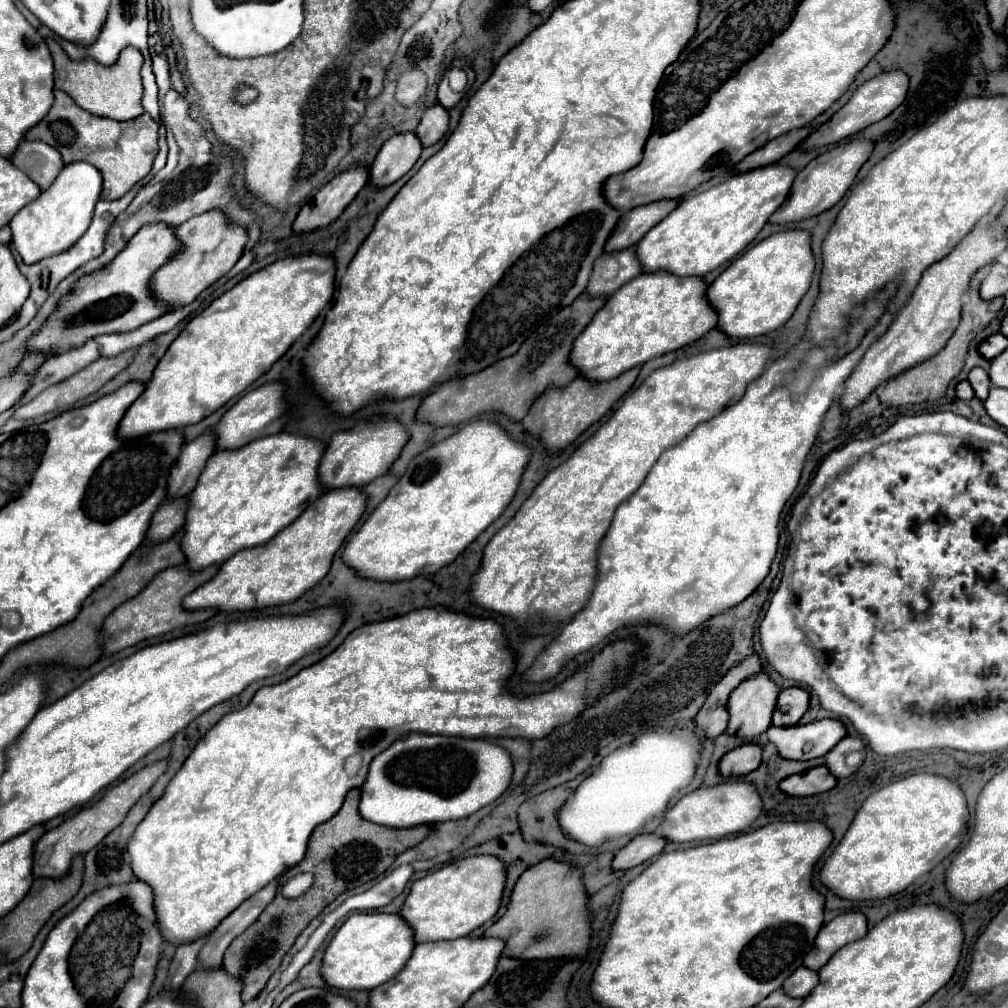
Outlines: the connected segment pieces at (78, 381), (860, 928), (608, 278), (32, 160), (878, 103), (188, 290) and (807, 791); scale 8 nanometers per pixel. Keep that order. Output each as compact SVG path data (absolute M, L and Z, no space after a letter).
M130 349L130 351L124 351L122 355L116 355L114 359L96 359L94 363L90 363L90 367L84 367L82 371L78 371L78 375L72 375L70 379L64 379L62 383L56 383L56 385L44 389L36 399L22 405L14 413L14 417L16 419L32 419L32 417L40 417L40 415L50 413L50 411L66 411L66 409L70 409L76 401L80 401L80 399L88 397L90 393L98 391L106 381L110 381L114 375L118 375L122 369L126 369L132 363L134 353L136 353L136 349Z
M848 911L834 917L820 929L812 951L804 959L804 965L818 971L830 961L830 957L838 949L842 949L846 943L862 939L866 931L868 931L868 919L862 911Z
M626 247L622 251L604 253L596 263L586 291L592 297L612 295L624 283L642 273L640 259L636 255L636 247Z
M22 141L10 159L42 191L46 191L62 171L62 155L42 141Z
M884 71L880 75L876 75L874 79L862 83L852 99L830 119L826 121L822 127L818 127L802 145L800 149L810 149L810 147L820 147L820 145L828 145L828 143L836 143L840 139L846 139L858 131L862 131L864 127L884 119L886 115L890 115L898 105L904 103L906 99L906 91L910 87L910 81L906 79L906 73L904 71Z
M214 209L182 223L176 229L176 237L184 245L182 251L170 263L166 263L166 267L160 267L152 279L154 293L158 299L166 299L172 305L170 309L192 303L206 287L216 283L236 265L244 253L248 231L244 225L234 223L224 211Z
M818 765L806 773L796 773L796 775L786 777L780 783L780 789L788 795L806 797L806 795L816 795L816 793L832 789L836 785L836 781L838 781L838 777L832 775L826 765Z

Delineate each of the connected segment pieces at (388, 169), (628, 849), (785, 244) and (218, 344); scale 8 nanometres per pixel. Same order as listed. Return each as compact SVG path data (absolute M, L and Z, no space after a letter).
M414 131L392 135L370 165L370 181L378 187L398 181L412 169L422 149L424 147Z
M658 833L638 835L638 837L634 837L624 849L618 851L618 855L616 855L614 861L612 861L612 867L614 867L614 869L620 869L620 871L632 869L632 867L644 863L646 859L662 853L662 849L664 849L666 845L668 845L668 839L664 839L664 837L658 835Z
M784 229L756 243L708 289L708 299L718 311L718 327L732 337L754 337L778 329L792 317L808 291L814 269L816 261L806 229Z
M288 255L248 275L214 299L174 339L154 369L146 391L126 411L118 435L124 439L198 423L264 375L332 301L336 259L332 255Z

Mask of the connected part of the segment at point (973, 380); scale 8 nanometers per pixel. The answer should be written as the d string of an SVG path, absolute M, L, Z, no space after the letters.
M974 367L968 375L968 381L976 393L976 397L980 401L986 401L988 391L990 391L990 379L988 379L988 371L984 371L982 367Z

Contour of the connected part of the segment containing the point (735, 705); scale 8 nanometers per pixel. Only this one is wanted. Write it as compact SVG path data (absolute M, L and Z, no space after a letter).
M766 671L744 679L730 695L728 731L742 739L754 739L772 723L780 687Z

